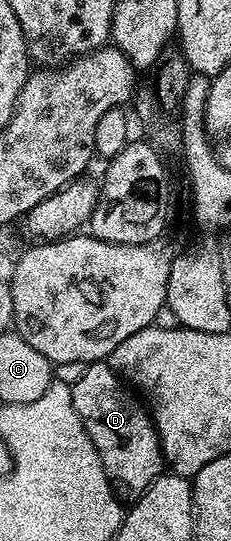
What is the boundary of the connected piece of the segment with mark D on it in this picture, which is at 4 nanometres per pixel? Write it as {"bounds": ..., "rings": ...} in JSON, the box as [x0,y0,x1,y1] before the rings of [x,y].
{"bounds":[70,362,164,493],"rings":[[[109,362],[92,363],[83,366],[81,371],[82,376],[73,380],[70,389],[72,405],[96,453],[100,453],[107,477],[119,488],[127,487],[133,493],[145,491],[164,471],[162,446],[151,412],[143,404],[143,408],[138,404],[139,396],[123,382],[118,372],[110,368]]]}

